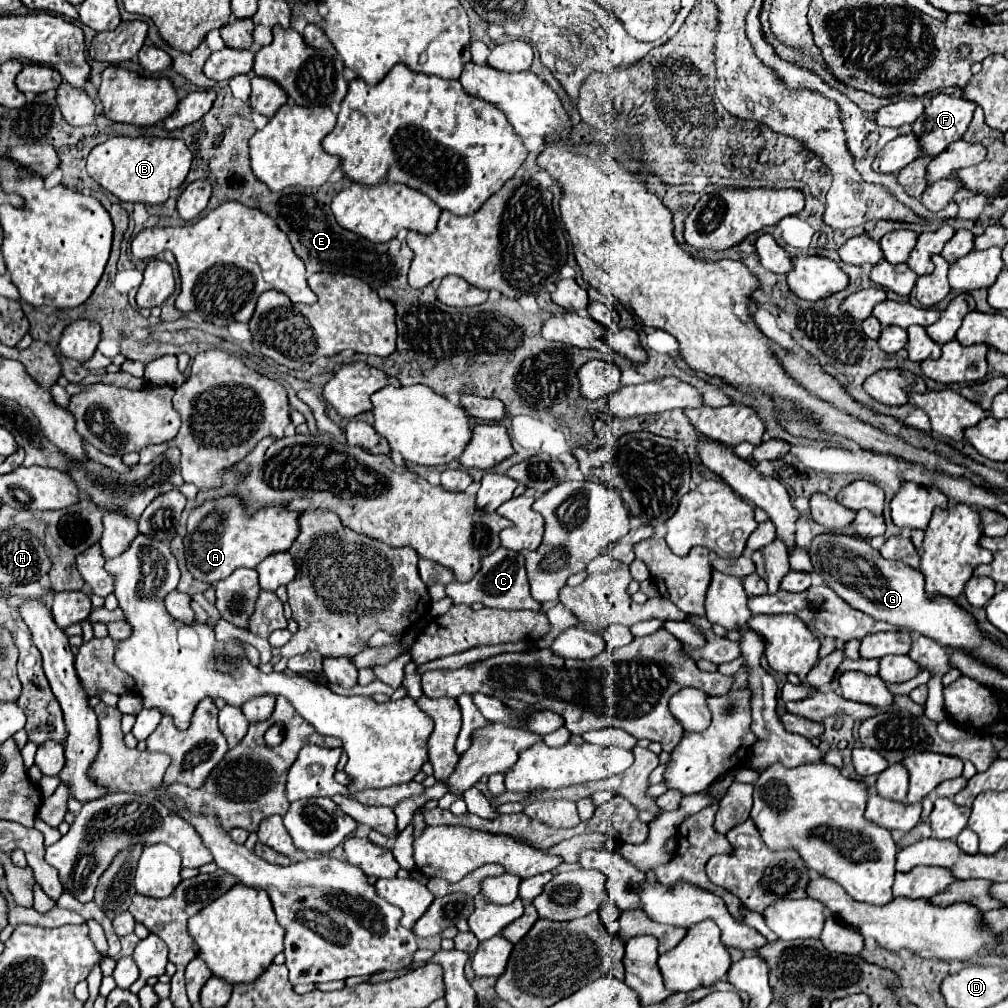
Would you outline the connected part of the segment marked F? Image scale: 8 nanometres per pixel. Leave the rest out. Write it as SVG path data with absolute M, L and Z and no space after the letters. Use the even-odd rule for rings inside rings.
M936 94L912 124L912 134L920 142L920 156L934 158L960 140L972 120L974 108L972 102L964 102L960 96Z

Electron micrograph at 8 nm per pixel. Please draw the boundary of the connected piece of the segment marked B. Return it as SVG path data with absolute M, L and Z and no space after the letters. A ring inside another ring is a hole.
M108 138L106 142L92 148L86 160L86 170L90 178L120 198L122 202L142 202L142 204L162 204L168 200L170 190L178 188L190 170L192 152L182 140L176 138Z

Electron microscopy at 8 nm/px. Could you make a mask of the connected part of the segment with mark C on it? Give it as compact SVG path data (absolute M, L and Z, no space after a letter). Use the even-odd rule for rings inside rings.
M498 548L496 552L484 556L480 572L468 582L468 584L454 584L450 582L446 586L446 596L454 604L474 604L482 602L488 608L500 608L500 610L536 610L540 612L540 602L536 602L530 596L528 590L528 578L526 578L526 568L524 568L524 556L508 550L508 548Z

